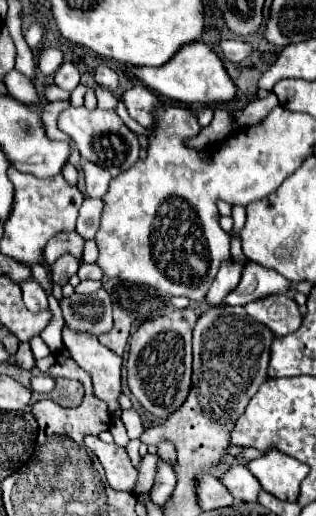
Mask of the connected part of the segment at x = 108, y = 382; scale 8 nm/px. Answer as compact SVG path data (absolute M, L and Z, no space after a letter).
M63 325L63 345L71 351L77 365L91 373L95 395L109 403L109 413L113 417L119 417L121 407L117 403L117 397L121 393L119 375L123 364L122 357L101 345L95 335L73 331L67 325Z

